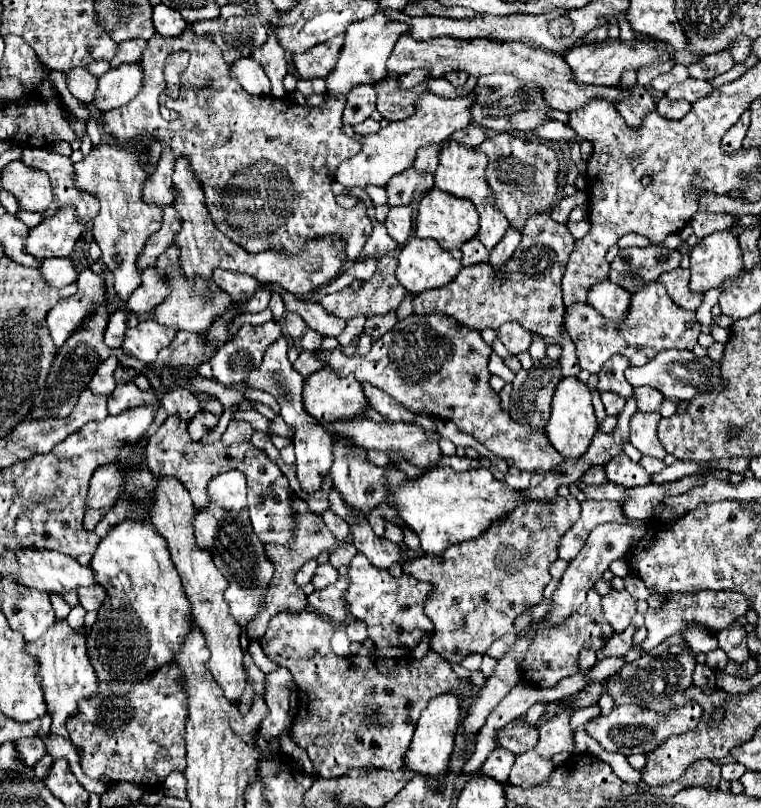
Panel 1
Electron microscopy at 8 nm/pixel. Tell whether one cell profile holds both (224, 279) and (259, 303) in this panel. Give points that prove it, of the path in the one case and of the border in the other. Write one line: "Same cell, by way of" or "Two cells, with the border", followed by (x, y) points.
Two cells, with the border (239, 305), (249, 302), (254, 297), (254, 294), (256, 294), (257, 289), (260, 289), (260, 286), (263, 285)

